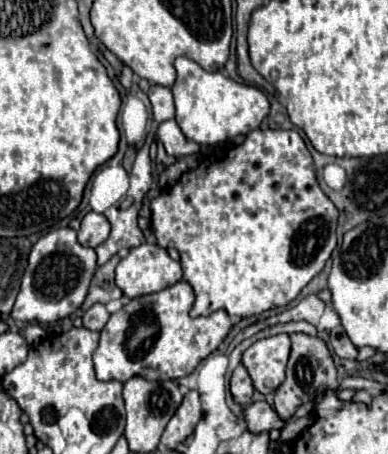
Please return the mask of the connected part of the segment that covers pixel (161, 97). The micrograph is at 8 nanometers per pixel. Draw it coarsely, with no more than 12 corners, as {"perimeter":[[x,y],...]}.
{"perimeter":[[151,86],[153,118],[175,118],[171,88]]}

